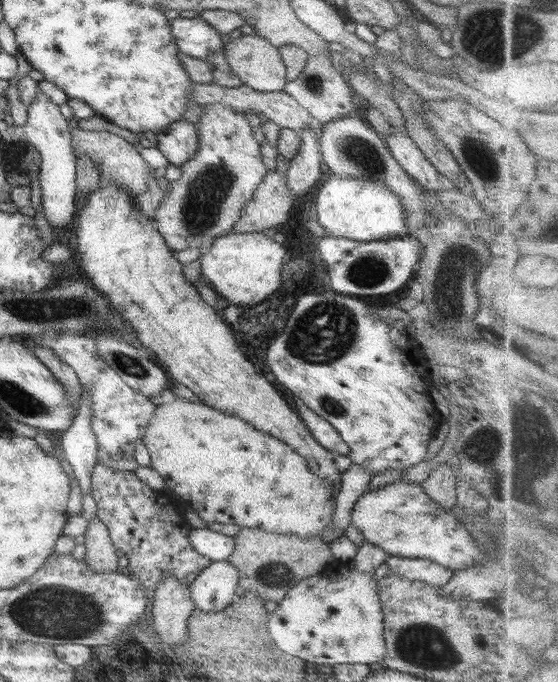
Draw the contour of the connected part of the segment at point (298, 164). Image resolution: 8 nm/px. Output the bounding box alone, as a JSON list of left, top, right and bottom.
[284,129,323,197]

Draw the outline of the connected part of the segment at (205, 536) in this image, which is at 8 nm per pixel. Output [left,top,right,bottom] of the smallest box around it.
[188,528,235,561]

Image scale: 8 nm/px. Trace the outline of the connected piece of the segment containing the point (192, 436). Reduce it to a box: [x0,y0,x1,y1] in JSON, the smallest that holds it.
[143,396,344,540]

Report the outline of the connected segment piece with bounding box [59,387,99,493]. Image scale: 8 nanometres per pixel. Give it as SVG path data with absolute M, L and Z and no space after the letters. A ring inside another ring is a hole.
M82 387L82 396L78 414L72 426L59 437L60 450L63 458L69 462L75 479L79 482L82 492L88 492L91 487L91 474L94 465L98 463L96 435L90 420L90 402L88 402L88 390Z

